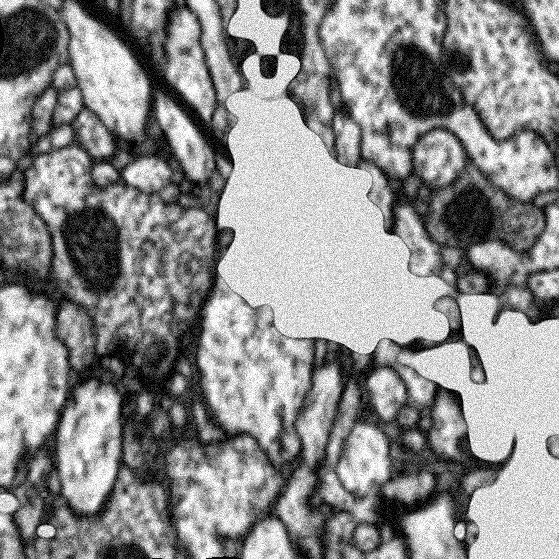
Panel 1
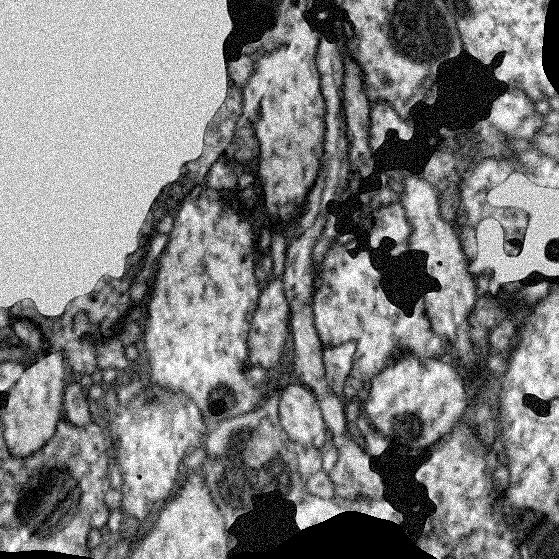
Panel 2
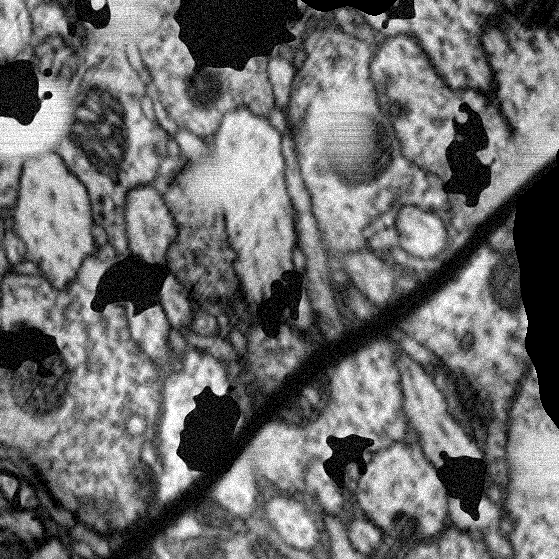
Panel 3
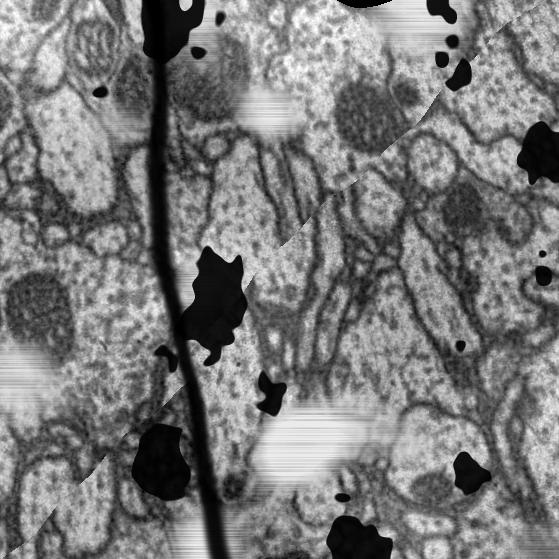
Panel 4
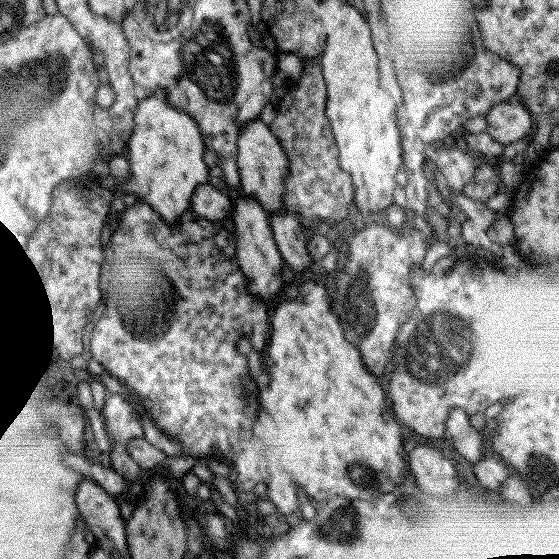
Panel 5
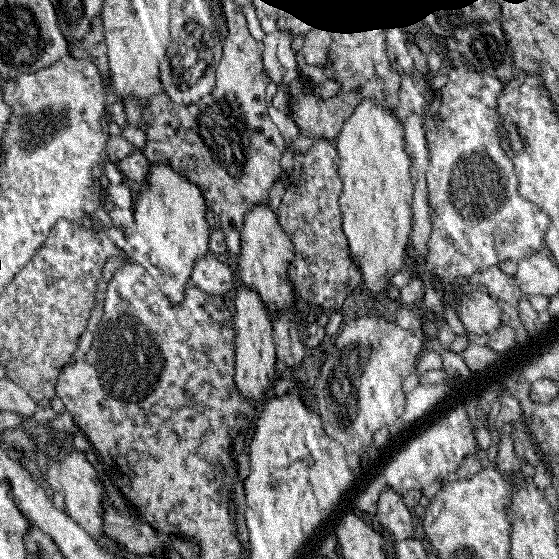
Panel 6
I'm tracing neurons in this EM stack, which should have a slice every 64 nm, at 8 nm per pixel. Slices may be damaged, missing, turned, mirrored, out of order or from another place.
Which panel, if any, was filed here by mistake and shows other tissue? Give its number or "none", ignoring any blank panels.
none

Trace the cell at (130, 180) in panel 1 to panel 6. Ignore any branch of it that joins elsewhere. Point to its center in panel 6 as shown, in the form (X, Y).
(211, 277)

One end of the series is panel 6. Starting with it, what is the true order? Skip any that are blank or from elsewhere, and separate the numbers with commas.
6, 5, 3, 2, 4, 1

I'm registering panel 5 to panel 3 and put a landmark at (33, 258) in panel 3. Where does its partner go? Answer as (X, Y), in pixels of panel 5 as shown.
(141, 184)

